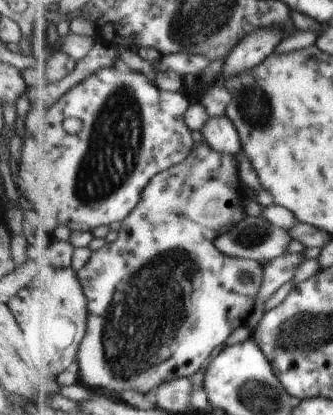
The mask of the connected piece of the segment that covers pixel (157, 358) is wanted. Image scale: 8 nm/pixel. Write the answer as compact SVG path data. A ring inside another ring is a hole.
M206 139L196 143L192 154L183 163L161 172L153 179L140 204L123 222L118 239L115 242L106 243L100 250L94 252L88 263L78 271L84 283L85 293L88 295L89 317L88 332L79 349L78 361L72 376L80 376L83 382L95 389L109 389L118 394L133 389L133 391L141 392L150 398L152 391L165 382L195 377L205 367L205 363L211 359L213 351L221 345L226 345L225 343L233 335L233 331L237 331L239 327L247 327L247 322L256 307L256 301L265 281L266 269L260 261L226 255L216 244L225 231L231 232L236 225L249 217L245 199L250 196L243 193L242 183L239 160L233 154L226 154L215 149ZM245 273L252 273L252 283L247 284L243 281Z

